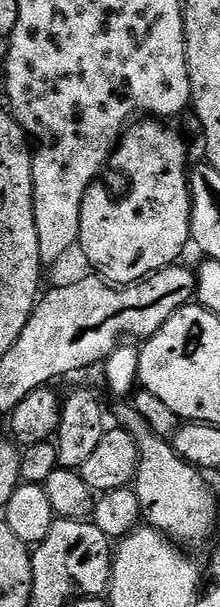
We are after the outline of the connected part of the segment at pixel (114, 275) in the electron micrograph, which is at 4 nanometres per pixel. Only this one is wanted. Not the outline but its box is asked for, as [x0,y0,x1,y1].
[78,121,191,285]

